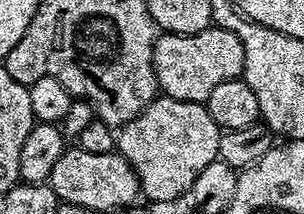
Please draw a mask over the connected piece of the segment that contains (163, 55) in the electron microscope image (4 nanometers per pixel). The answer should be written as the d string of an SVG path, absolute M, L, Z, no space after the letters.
M209 27L197 33L161 32L154 43L154 75L159 92L179 101L207 102L218 83L243 78L242 41L234 31Z

